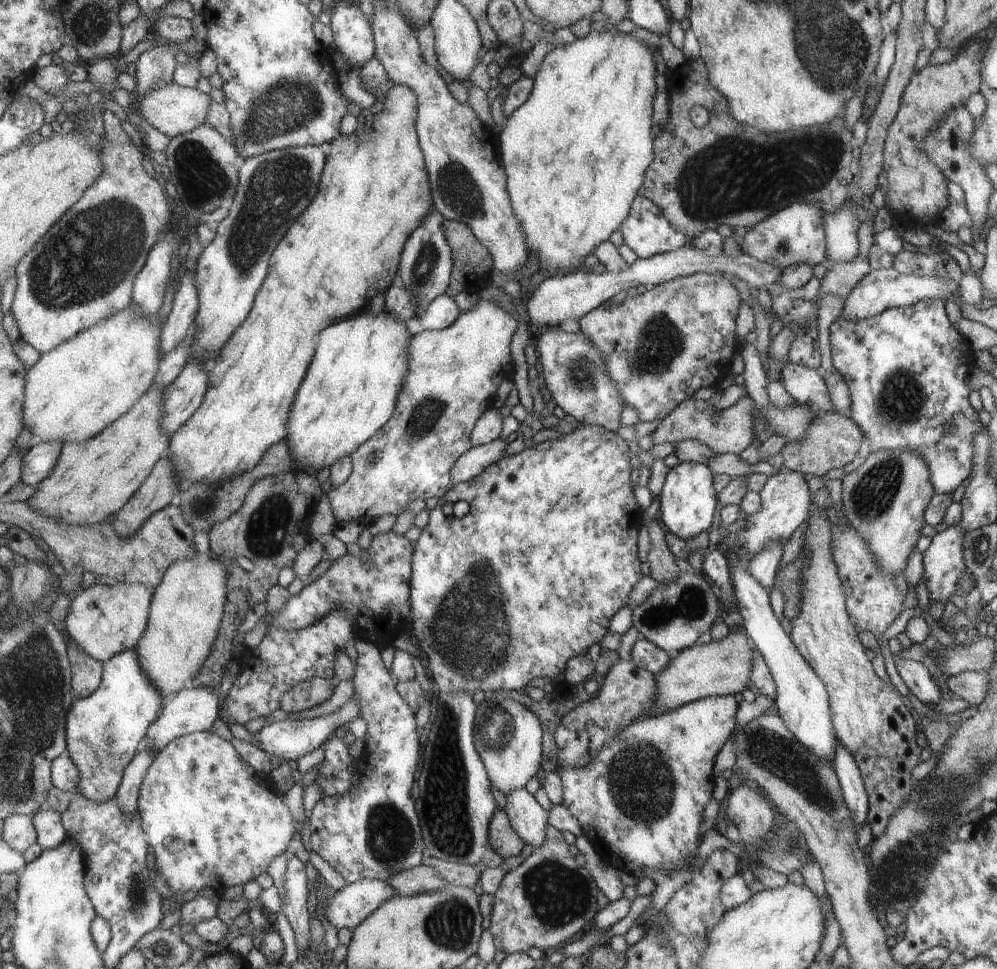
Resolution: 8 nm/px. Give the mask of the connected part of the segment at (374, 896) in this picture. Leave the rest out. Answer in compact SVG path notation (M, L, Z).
M361 880L355 884L347 884L343 890L337 890L331 894L329 904L323 912L323 918L337 930L341 930L341 928L357 930L379 906L383 906L395 894L397 892L393 890L393 886L389 886L389 882L385 882L385 880Z

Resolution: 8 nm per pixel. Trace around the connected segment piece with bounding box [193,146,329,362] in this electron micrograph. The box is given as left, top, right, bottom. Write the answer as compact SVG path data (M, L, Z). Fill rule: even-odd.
M301 146L301 148L285 148L267 152L261 156L253 156L245 162L241 162L241 186L237 190L235 202L229 210L229 216L217 224L215 240L209 244L209 248L203 250L201 262L199 262L199 286L201 286L201 310L197 318L197 342L193 344L193 356L197 358L209 358L217 360L221 356L221 350L227 346L227 342L233 338L233 334L245 324L249 314L255 308L257 294L265 286L265 280L271 272L271 260L277 248L281 246L283 238L291 230L291 226L313 206L321 192L323 172L325 164L329 162L329 150L327 146Z

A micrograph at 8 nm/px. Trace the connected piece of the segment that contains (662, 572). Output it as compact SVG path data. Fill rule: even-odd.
M651 520L645 524L647 532L649 532L649 552L647 552L647 560L645 564L649 566L649 576L655 582L671 582L679 568L675 566L675 556L671 554L667 542L665 542L665 532L661 530L657 520Z

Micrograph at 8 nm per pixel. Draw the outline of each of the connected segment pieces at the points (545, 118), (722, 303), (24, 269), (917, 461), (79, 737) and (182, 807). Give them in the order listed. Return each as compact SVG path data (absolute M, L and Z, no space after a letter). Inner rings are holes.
M615 28L613 30L589 30L583 38L577 38L571 44L563 44L563 46L555 46L555 50L551 50L543 64L541 70L537 72L535 84L533 84L533 94L531 98L513 112L513 116L509 118L505 130L499 136L499 150L501 150L501 162L505 166L505 170L509 172L509 194L513 198L513 206L517 216L521 218L521 226L527 234L527 240L531 244L531 248L535 248L539 252L541 258L541 266L551 270L551 272L559 272L561 270L571 270L573 268L581 268L581 260L583 256L591 254L595 246L599 246L601 242L607 242L609 234L613 230L617 230L625 218L631 212L631 204L639 194L639 188L643 186L645 180L645 170L649 168L649 164L653 162L653 150L651 150L651 102L653 102L653 94L655 94L655 64L653 64L653 52L657 52L655 46L649 46L643 40L637 40L635 30L621 34Z
M691 274L691 276L679 276L679 278L673 278L669 282L663 282L663 284L657 284L653 288L647 288L645 294L639 294L639 296L633 296L633 298L627 298L625 302L621 302L619 306L607 310L607 308L593 308L591 312L587 312L581 320L579 320L579 328L581 332L585 332L599 348L601 356L605 358L605 364L609 366L609 376L611 380L617 384L617 390L621 392L623 400L627 406L635 406L637 412L639 412L639 422L645 422L645 420L663 420L667 418L681 402L683 398L687 398L689 394L693 394L697 388L701 386L709 386L715 384L715 382L725 382L727 376L731 374L729 370L729 358L731 354L735 352L735 316L737 316L737 308L739 304L743 304L739 300L739 296L733 292L733 288L725 282L725 278L721 274Z
M111 110L103 112L103 122L107 126L107 138L111 140L111 146L105 154L107 170L97 184L85 192L81 202L77 202L77 206L73 206L17 266L15 276L19 284L11 310L17 314L21 324L23 342L31 344L43 356L53 352L63 342L77 338L81 332L99 326L115 312L125 310L131 304L135 298L137 278L145 270L163 226L171 224L173 220L173 206L165 194L163 180L149 174L149 154L145 148L141 148L137 136Z
M877 450L871 452L857 470L841 478L841 500L847 512L847 522L867 540L869 550L887 574L895 576L905 568L907 554L919 540L923 510L927 510L929 500L935 494L929 476L929 464L923 456L909 450Z
M137 648L117 654L103 666L105 674L101 688L85 700L75 700L67 726L67 754L71 754L71 758L77 762L83 776L77 792L101 804L117 796L125 778L125 770L145 746L149 728L153 722L157 722L167 702L161 688L151 680L147 670L143 670Z
M197 732L177 738L157 754L157 760L153 762L141 788L139 812L143 816L143 826L149 834L151 850L167 878L165 882L181 892L199 892L199 886L203 886L205 880L211 880L207 884L217 882L219 886L231 888L235 884L255 880L261 872L269 872L267 868L271 868L275 858L287 852L297 828L293 812L283 804L281 794L265 786L263 778L265 774L253 770L253 766L249 766L241 758L231 742L223 740L213 732Z

